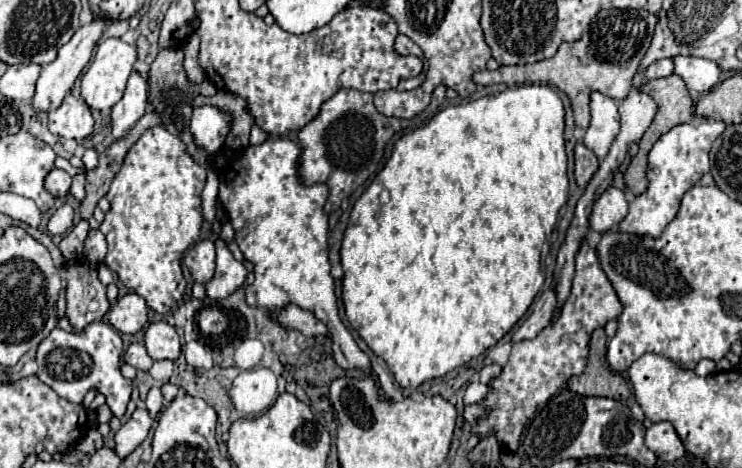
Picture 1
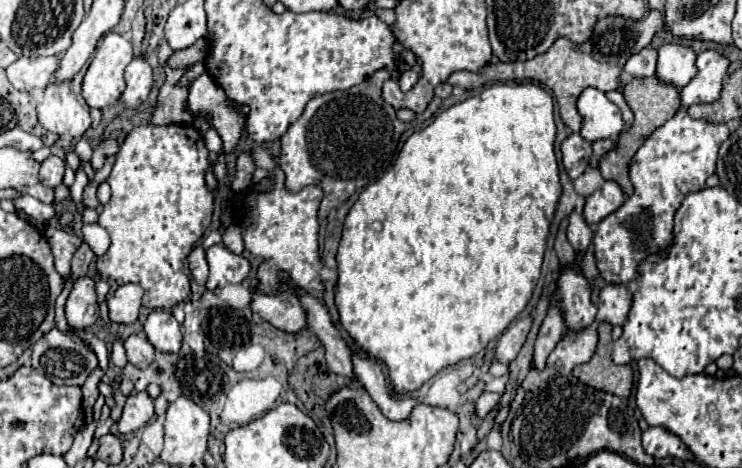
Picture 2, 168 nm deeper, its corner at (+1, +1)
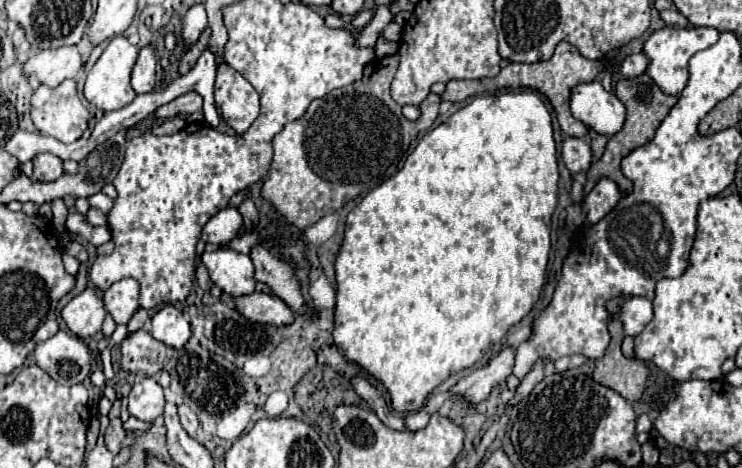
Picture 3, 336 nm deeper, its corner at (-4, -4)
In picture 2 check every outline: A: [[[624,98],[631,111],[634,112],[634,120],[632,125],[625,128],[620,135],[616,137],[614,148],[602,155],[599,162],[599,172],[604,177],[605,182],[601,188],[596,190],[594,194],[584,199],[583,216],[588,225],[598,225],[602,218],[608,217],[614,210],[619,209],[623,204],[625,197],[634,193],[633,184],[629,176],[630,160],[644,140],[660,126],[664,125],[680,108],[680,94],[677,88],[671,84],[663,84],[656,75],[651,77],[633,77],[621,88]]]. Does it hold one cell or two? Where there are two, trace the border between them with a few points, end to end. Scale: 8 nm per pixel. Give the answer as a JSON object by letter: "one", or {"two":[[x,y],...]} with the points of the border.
{"A":{"two":[[605,180],[612,179],[625,196]]}}

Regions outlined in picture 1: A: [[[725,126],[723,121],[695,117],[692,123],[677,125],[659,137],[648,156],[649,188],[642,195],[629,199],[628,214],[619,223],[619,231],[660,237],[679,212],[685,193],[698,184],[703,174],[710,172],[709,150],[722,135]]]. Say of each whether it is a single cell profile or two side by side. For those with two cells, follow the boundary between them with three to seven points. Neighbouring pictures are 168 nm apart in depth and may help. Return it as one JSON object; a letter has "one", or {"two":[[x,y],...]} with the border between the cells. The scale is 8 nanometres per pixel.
{"A":"one"}

